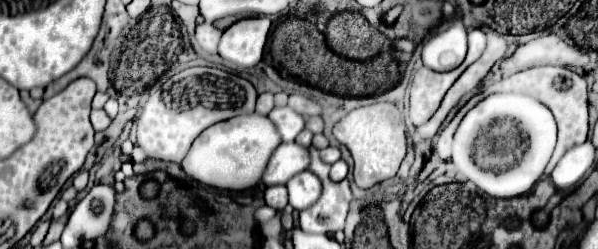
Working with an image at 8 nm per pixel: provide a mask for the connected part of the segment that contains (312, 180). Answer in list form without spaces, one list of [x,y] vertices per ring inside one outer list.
[[[302,171],[302,173],[294,175],[286,187],[288,187],[288,201],[296,211],[302,211],[302,209],[314,205],[322,191],[320,179],[310,171]]]

